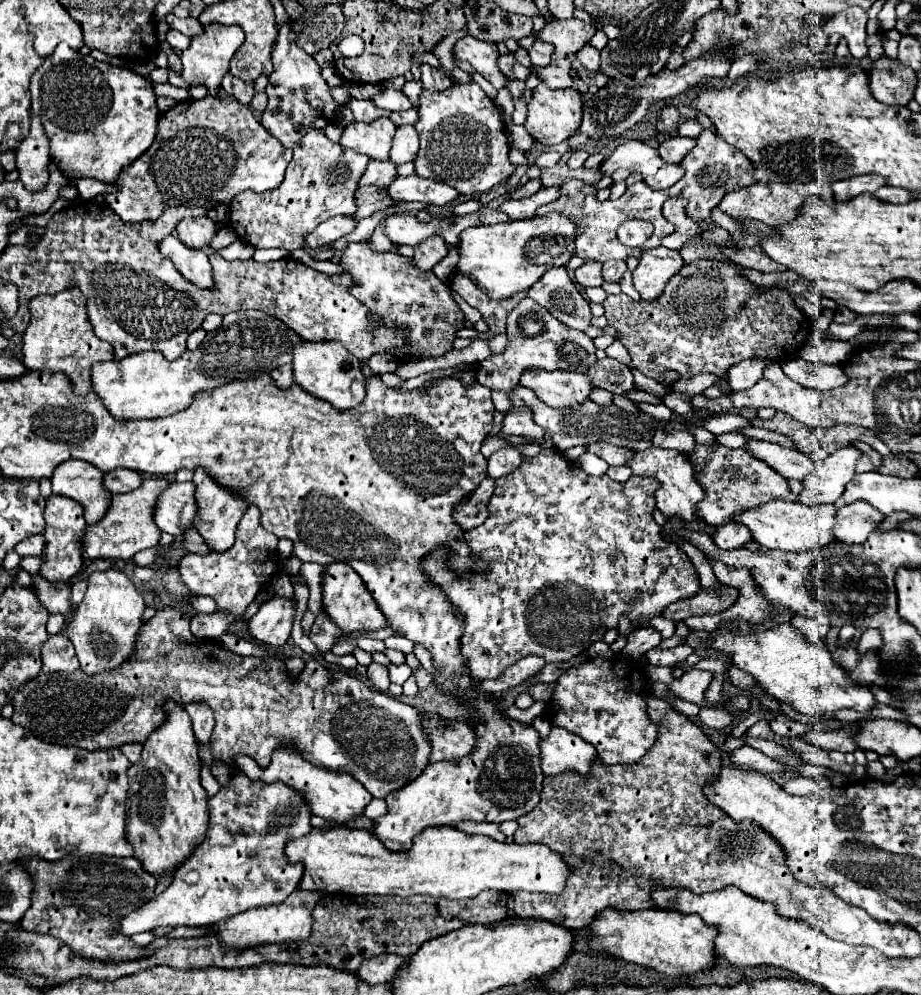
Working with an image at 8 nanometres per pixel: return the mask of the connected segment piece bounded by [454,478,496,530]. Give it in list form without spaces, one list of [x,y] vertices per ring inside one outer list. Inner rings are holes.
[[[484,478],[482,484],[478,486],[478,490],[470,496],[468,504],[464,502],[456,508],[454,520],[464,530],[476,528],[484,522],[484,518],[488,518],[488,502],[490,502],[490,496],[494,492],[494,486],[496,486],[496,482],[490,482],[490,478]]]

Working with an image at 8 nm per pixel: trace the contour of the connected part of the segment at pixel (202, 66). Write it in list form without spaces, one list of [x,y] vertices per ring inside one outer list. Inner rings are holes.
[[[206,24],[202,36],[194,36],[190,46],[182,52],[182,78],[192,86],[204,84],[210,94],[216,94],[224,74],[230,70],[228,64],[236,50],[244,42],[244,32],[238,26],[222,26],[222,24]]]

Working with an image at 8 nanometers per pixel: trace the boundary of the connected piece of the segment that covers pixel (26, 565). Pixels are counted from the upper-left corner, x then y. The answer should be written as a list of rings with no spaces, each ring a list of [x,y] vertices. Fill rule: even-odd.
[[[41,556],[23,557],[20,562],[21,568],[30,573],[32,576],[39,576],[41,564],[42,564]]]

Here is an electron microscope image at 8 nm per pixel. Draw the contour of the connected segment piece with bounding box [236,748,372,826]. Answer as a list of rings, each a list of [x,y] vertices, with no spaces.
[[[282,748],[276,750],[272,756],[272,762],[268,768],[260,768],[260,766],[236,766],[240,770],[244,770],[252,780],[264,780],[264,782],[276,782],[282,780],[288,786],[292,786],[294,790],[298,790],[306,802],[310,804],[312,812],[324,820],[334,820],[338,826],[344,826],[346,822],[358,818],[364,814],[364,808],[368,806],[368,802],[372,800],[370,794],[366,794],[364,786],[358,786],[358,782],[354,782],[354,778],[346,772],[332,772],[332,770],[322,770],[310,762],[306,762],[298,752],[294,752],[292,748]]]

